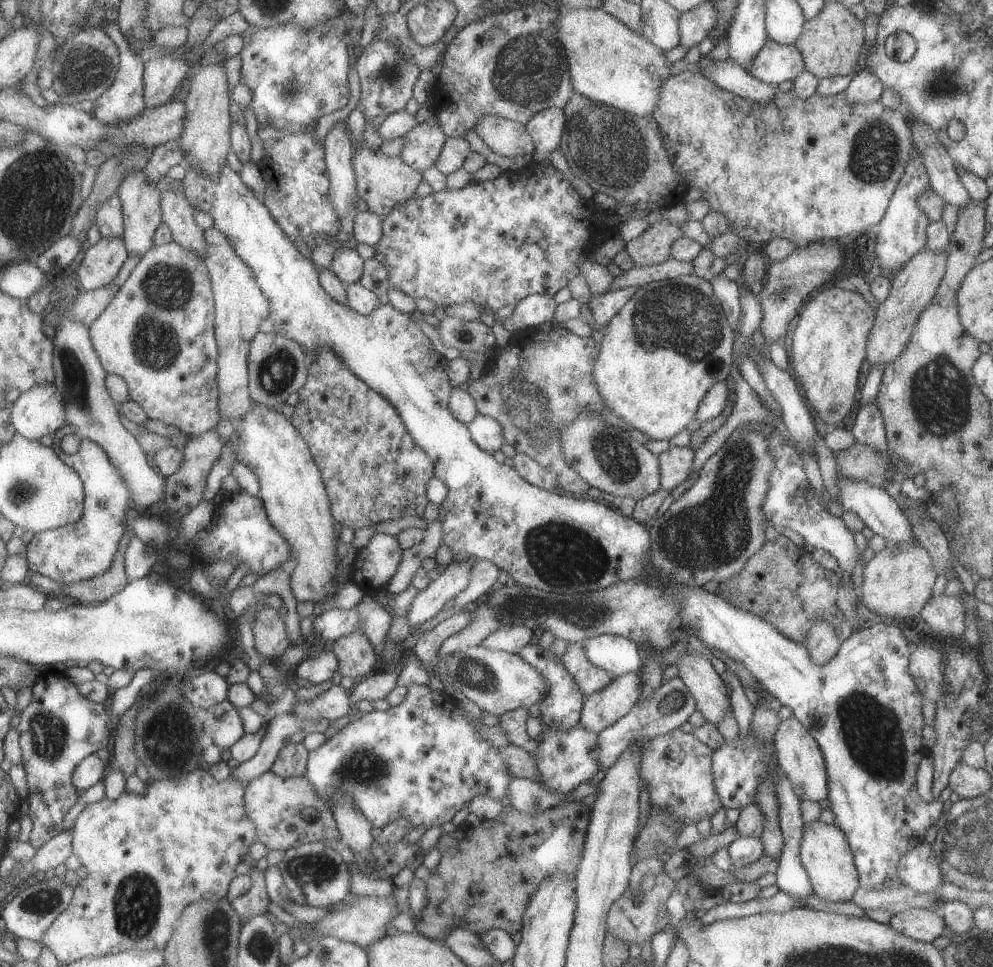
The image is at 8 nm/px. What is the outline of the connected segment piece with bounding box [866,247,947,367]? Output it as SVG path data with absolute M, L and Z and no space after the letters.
M922 248L916 256L912 256L902 270L890 281L890 292L884 302L877 304L875 324L871 329L866 346L866 361L871 365L885 367L892 364L908 346L912 330L920 318L920 314L932 304L932 300L944 278L947 250L932 252L930 248Z

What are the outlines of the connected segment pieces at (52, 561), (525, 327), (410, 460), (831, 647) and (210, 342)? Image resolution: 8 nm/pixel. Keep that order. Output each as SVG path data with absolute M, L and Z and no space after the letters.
M75 425L64 426L62 430L58 430L54 436L53 447L60 458L72 466L85 482L85 518L78 524L36 534L27 548L31 571L53 579L60 586L104 575L104 572L114 566L116 556L122 548L122 538L127 534L129 523L133 520L130 510L135 508L132 488L126 484L126 478L112 464L110 454L100 444L86 437L82 439L79 451L73 456L62 450L64 438L71 434L79 435L79 429Z
M534 294L518 304L514 316L503 321L503 325L513 334L538 328L540 324L554 320L560 306L554 296Z
M324 346L318 348L318 362L311 366L311 379L299 394L301 401L292 420L311 445L315 462L327 482L328 496L338 522L358 532L378 522L398 521L408 516L424 519L431 501L428 484L436 477L436 464L419 446L399 409L383 393L352 372L334 348Z
M826 620L814 621L814 626L808 630L807 640L804 642L810 652L810 657L816 664L827 664L840 649L835 623Z
M172 241L169 244L156 245L142 258L142 262L136 266L136 270L132 272L132 276L124 286L122 292L112 300L112 304L108 306L108 311L96 320L91 327L92 338L95 341L95 348L99 350L100 357L103 358L104 365L107 366L108 373L122 376L128 380L130 389L132 390L132 399L144 406L146 412L153 420L162 420L170 426L178 426L184 433L188 435L206 434L216 430L222 422L222 408L220 408L220 344L217 336L217 306L215 285L212 284L212 276L208 270L207 262L198 252L194 252L190 248L186 248L180 242Z

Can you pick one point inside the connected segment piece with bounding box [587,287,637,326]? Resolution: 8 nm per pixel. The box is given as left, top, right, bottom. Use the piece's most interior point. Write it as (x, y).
(604, 307)

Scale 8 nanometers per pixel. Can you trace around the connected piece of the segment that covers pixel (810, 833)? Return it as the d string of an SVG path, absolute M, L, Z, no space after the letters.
M821 820L804 824L800 842L800 860L806 868L814 893L826 902L848 903L860 887L854 856L842 830Z

